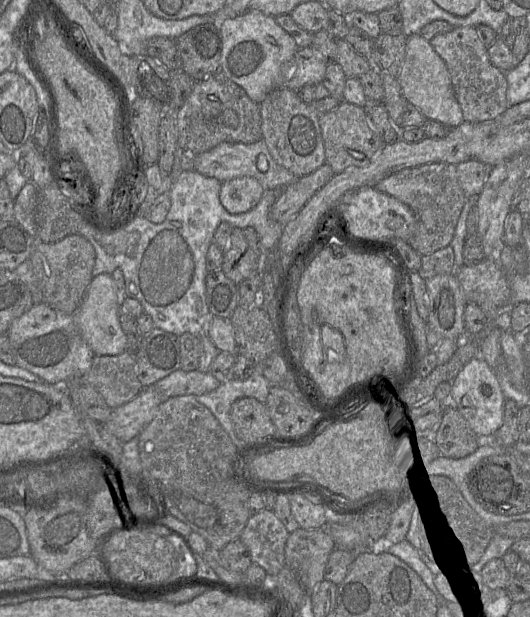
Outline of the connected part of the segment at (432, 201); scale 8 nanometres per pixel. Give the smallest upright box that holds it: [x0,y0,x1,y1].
[375,163,466,256]

